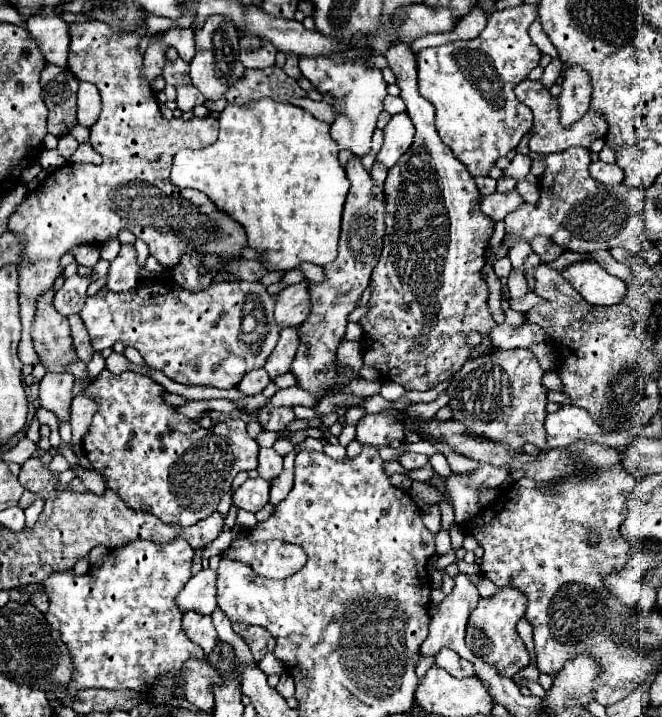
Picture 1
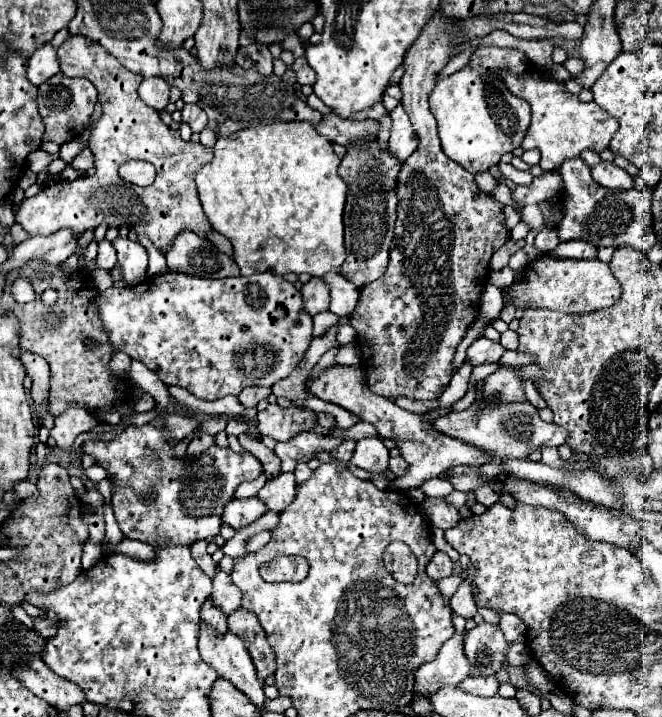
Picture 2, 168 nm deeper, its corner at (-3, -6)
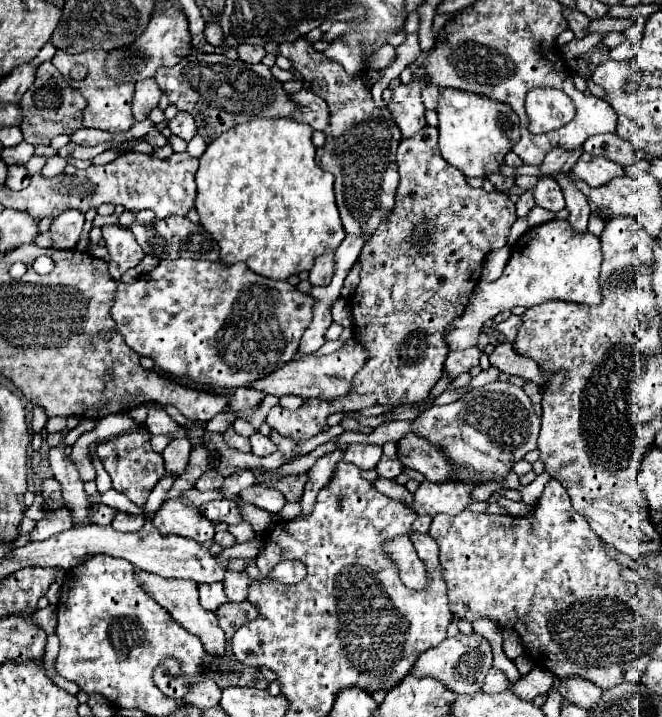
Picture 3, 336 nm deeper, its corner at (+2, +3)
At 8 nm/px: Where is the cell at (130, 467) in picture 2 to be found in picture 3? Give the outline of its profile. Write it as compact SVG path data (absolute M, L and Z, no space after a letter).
M177 495L175 499L167 499L161 505L161 509L155 513L153 523L159 531L167 535L173 533L189 539L199 539L199 543L211 541L215 535L215 523L211 523L199 511L199 507L187 505L183 501L183 495Z

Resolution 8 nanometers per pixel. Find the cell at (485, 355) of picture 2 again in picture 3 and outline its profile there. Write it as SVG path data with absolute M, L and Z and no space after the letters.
M477 345L463 351L451 351L445 361L445 371L449 373L451 379L455 379L459 373L467 373L469 367L477 365L479 357L481 357L481 349Z

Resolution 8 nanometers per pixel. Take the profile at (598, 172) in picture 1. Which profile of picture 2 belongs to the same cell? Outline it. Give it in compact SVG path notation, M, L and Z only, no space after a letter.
M606 160L598 162L596 166L592 166L592 176L604 188L612 188L612 190L634 188L634 180L630 178L630 174L624 172L622 168L618 168L614 162L606 162Z

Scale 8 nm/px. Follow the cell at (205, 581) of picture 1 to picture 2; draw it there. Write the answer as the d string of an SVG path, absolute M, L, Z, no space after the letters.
M216 568L216 576L214 576L212 584L214 584L214 588L212 588L210 598L216 606L220 606L226 614L240 608L240 590L236 588L236 584L230 580L230 576L226 572Z

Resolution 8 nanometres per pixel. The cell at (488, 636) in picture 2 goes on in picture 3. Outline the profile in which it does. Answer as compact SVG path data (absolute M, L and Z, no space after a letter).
M457 633L455 637L447 637L445 641L441 641L437 647L427 649L427 653L423 653L415 667L411 669L413 675L435 675L437 679L443 679L443 683L447 683L447 687L451 687L451 691L455 693L475 693L481 689L481 683L487 675L487 671L491 669L493 663L493 655L491 655L491 645L489 641L479 635L479 633Z

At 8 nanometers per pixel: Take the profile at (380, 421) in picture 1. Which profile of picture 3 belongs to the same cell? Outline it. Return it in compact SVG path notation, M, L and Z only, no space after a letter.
M353 443L345 449L345 459L347 463L355 463L361 469L373 469L379 459L381 459L383 451L379 445L369 445L369 443Z

